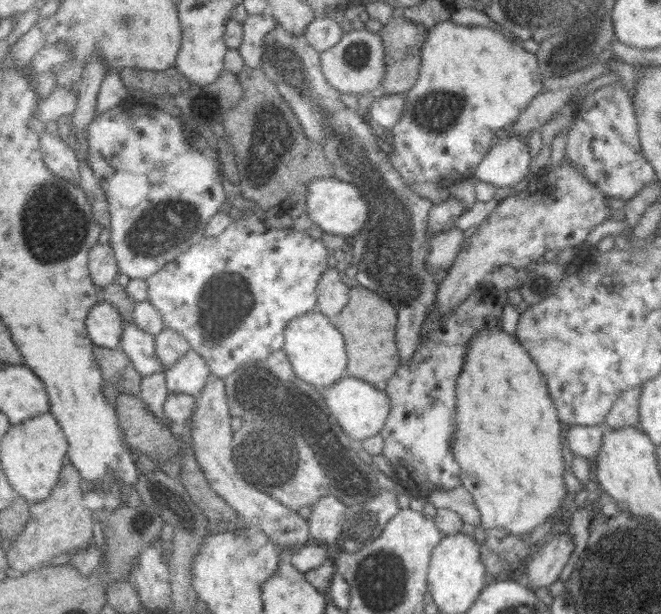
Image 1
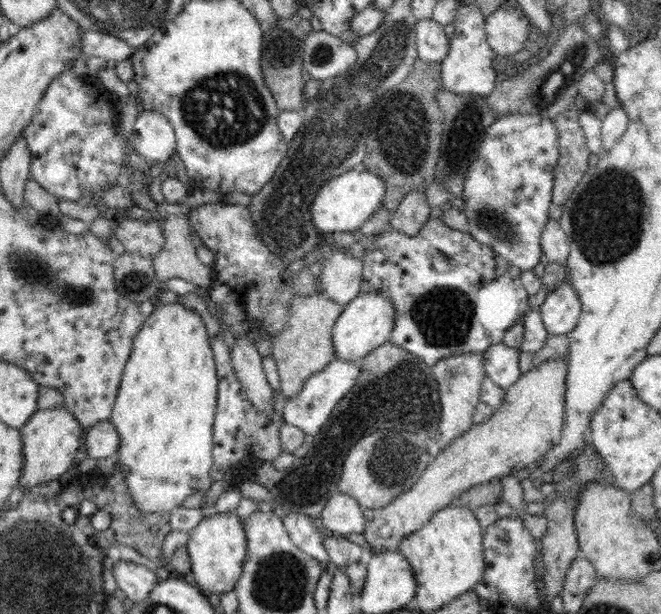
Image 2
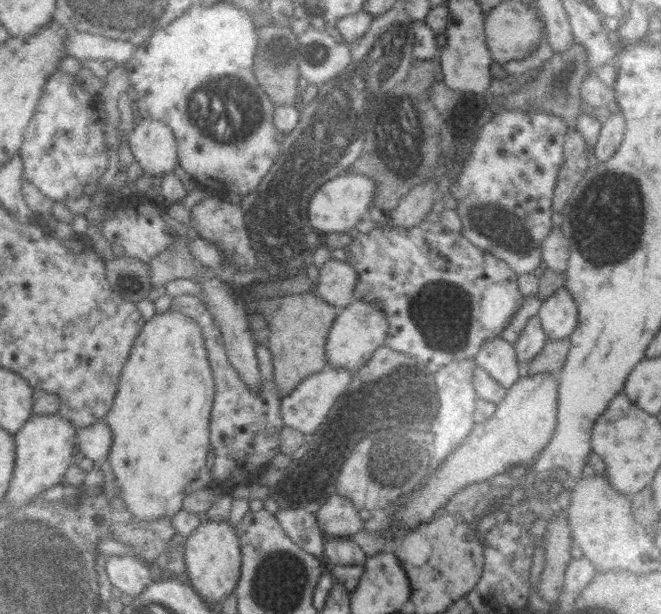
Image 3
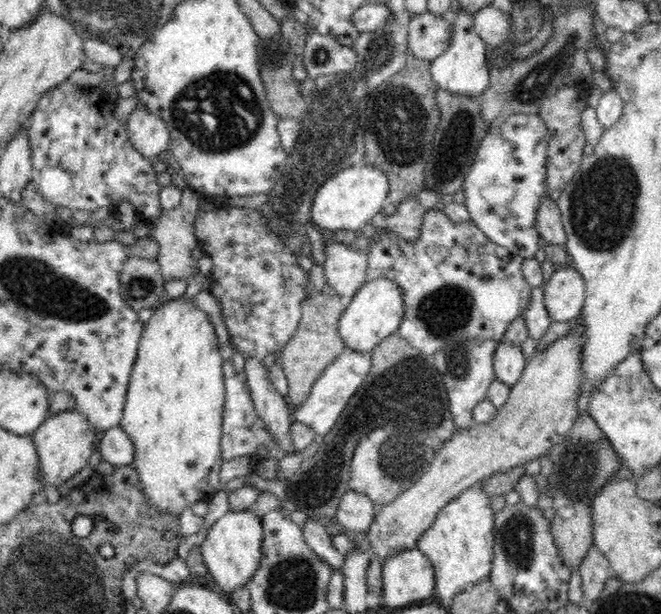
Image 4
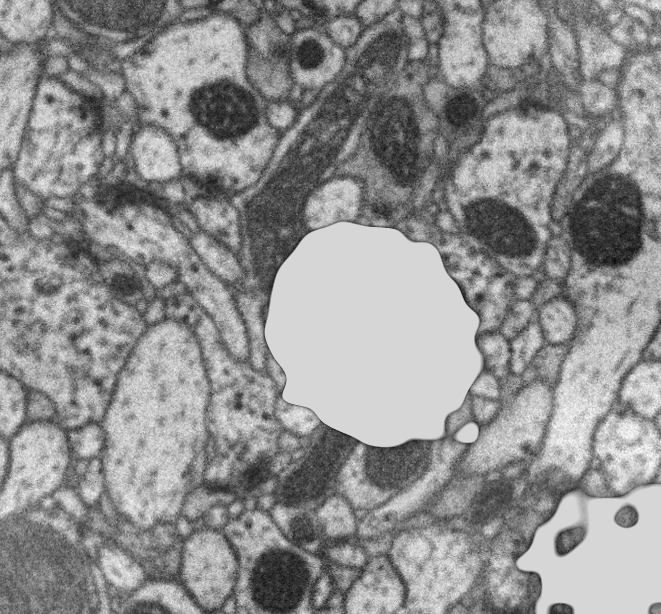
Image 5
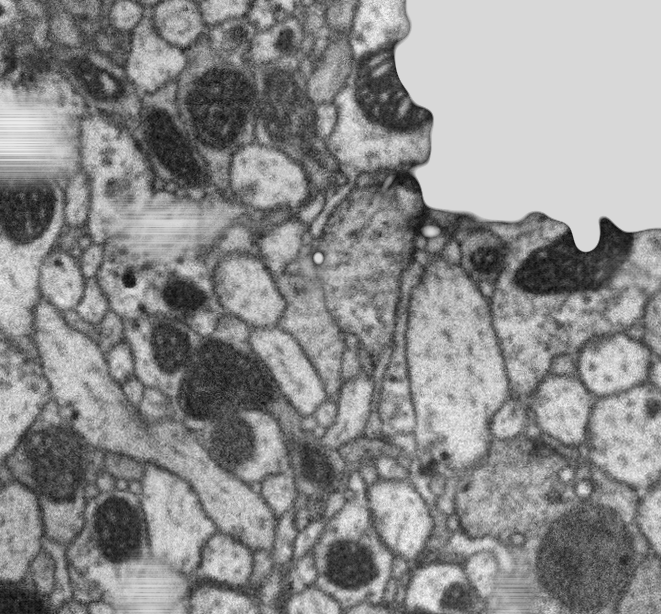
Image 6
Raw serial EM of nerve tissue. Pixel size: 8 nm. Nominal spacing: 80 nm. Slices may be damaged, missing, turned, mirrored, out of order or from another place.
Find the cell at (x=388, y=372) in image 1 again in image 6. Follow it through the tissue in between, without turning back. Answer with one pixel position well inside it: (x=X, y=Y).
(x=304, y=317)

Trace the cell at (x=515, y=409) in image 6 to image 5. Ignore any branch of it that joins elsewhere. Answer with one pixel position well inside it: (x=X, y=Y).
(x=86, y=443)

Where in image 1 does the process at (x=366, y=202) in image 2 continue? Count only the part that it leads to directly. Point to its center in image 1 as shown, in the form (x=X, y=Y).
(x=335, y=206)

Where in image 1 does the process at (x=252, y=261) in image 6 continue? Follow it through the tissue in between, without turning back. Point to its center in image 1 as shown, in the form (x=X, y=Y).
(x=314, y=347)

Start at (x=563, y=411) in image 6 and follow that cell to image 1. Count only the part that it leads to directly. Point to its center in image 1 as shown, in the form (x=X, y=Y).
(x=627, y=470)

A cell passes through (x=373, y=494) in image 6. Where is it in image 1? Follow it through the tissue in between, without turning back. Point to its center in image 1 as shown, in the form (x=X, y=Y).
(x=455, y=575)

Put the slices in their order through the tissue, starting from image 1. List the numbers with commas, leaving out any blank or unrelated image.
1, 5, 3, 2, 4, 6

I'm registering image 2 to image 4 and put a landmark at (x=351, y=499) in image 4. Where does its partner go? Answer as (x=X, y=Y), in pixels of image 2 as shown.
(x=342, y=500)

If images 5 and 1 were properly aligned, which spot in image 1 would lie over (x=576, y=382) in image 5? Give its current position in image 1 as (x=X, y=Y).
(x=84, y=382)

